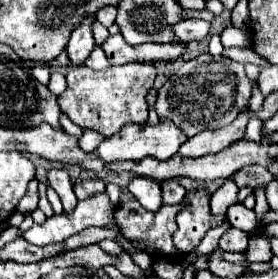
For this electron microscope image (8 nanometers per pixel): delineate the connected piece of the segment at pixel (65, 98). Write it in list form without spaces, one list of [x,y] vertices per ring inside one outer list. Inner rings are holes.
[[[127,63],[93,71],[85,65],[71,67],[67,73],[67,89],[57,97],[61,111],[79,127],[93,129],[103,137],[111,137],[127,123],[147,121],[147,93],[153,87],[157,69],[151,63]]]

